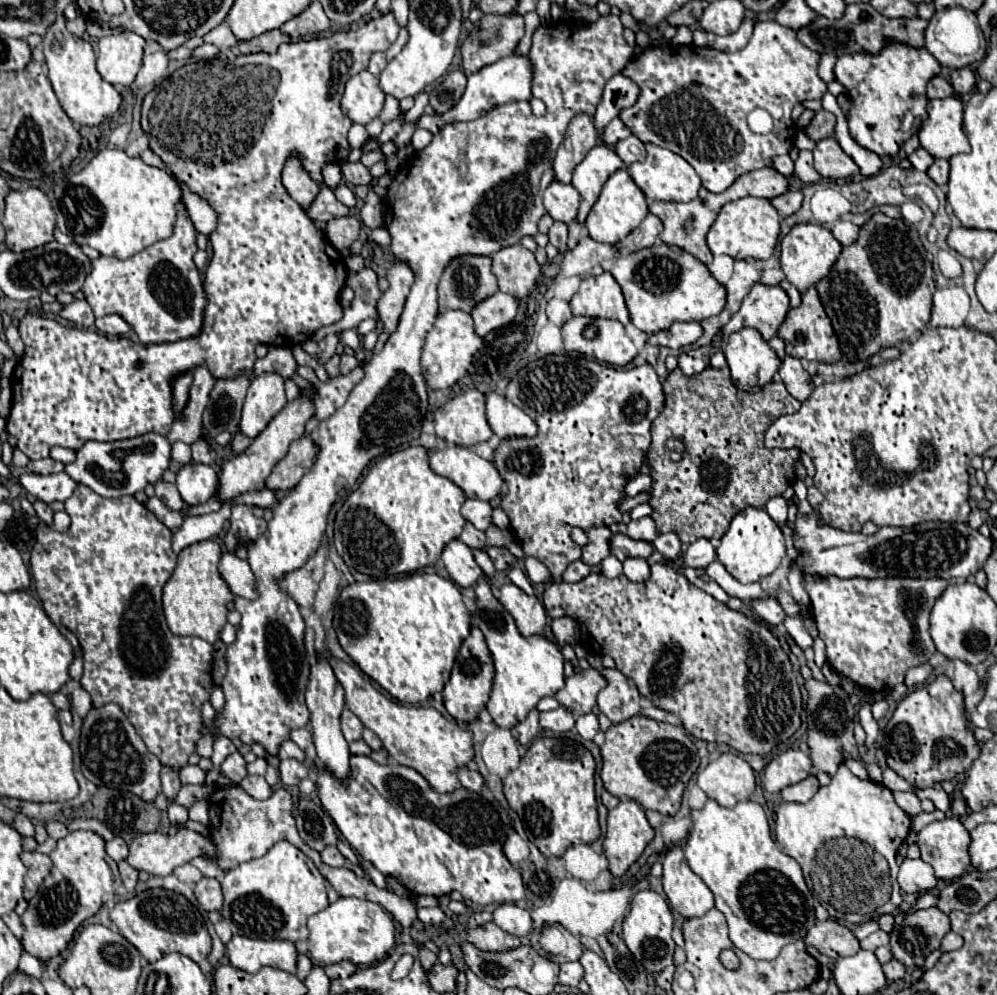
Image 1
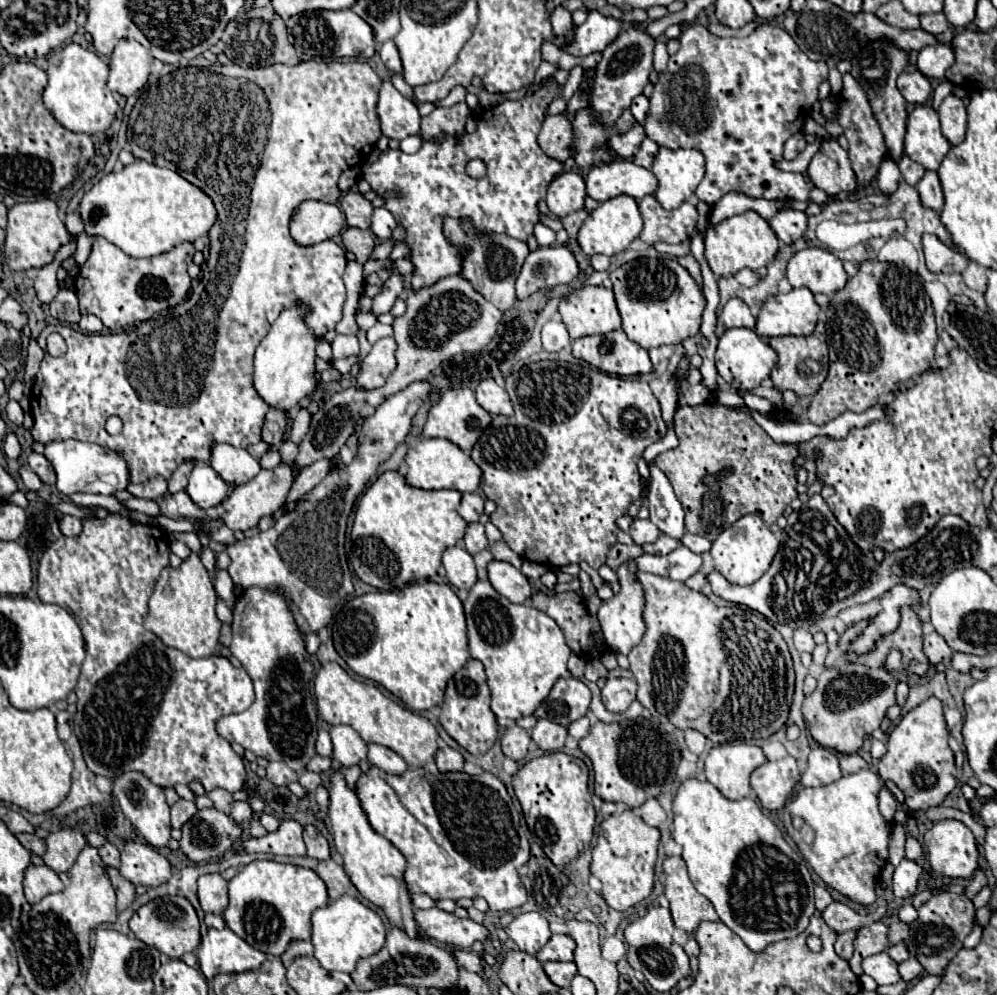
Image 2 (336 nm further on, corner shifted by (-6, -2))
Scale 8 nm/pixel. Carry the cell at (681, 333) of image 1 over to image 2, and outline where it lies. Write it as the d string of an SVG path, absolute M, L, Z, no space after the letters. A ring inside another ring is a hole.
M730 299L726 305L724 305L724 311L718 315L718 323L716 323L716 335L720 337L726 329L732 329L732 327L748 327L748 329L754 329L756 325L756 319L752 317L748 305L740 299Z

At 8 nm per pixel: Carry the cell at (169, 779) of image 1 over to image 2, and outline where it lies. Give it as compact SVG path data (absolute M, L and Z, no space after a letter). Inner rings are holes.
M180 799L176 805L172 805L172 827L182 829L182 825L196 813L196 803L194 801Z

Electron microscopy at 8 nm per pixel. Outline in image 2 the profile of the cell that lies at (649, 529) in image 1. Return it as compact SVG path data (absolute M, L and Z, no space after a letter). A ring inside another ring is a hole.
M634 519L630 527L630 535L636 545L644 545L656 541L660 537L660 529L650 519Z

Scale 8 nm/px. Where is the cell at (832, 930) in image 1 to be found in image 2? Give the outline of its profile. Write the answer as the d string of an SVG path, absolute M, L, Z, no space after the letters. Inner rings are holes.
M876 921L870 927L858 929L858 935L856 935L856 941L854 941L854 955L850 959L850 967L858 977L864 973L862 967L860 967L864 957L888 949L886 935L888 935L888 927L882 921Z

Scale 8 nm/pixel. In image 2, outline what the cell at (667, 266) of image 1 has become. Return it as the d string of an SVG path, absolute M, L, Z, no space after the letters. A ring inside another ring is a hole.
M634 259L616 267L610 273L610 281L614 285L616 303L622 315L622 329L640 347L652 349L660 345L674 345L698 333L700 323L702 323L702 311L706 307L706 299L702 295L702 289L694 281L694 277L676 259Z

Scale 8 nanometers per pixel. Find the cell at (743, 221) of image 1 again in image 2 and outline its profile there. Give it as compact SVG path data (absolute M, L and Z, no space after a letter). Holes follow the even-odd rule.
M746 211L742 215L728 217L718 225L710 227L704 233L704 247L706 247L704 257L712 273L716 277L726 277L726 275L736 275L744 267L756 271L768 265L778 251L778 237L766 219L762 219L756 211Z

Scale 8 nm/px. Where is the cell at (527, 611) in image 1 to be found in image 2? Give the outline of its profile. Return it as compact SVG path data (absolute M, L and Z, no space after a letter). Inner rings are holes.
M492 561L488 565L488 579L492 587L512 603L524 603L532 597L532 587L526 575L514 565L508 565L504 561Z

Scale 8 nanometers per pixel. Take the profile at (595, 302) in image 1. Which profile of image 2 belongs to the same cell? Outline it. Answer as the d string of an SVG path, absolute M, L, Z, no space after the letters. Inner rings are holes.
M584 285L578 293L562 299L558 311L570 333L570 339L608 333L622 327L614 291L604 285Z

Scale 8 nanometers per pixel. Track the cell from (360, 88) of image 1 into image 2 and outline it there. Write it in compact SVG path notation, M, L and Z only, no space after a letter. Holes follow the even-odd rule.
M384 81L380 87L376 115L380 119L382 133L388 139L400 141L408 135L420 133L418 107L404 95L400 95L400 91L390 81Z

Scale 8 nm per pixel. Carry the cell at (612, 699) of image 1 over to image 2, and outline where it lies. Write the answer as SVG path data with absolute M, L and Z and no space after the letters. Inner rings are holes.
M608 679L602 689L602 703L612 713L622 713L636 699L636 681L634 679Z

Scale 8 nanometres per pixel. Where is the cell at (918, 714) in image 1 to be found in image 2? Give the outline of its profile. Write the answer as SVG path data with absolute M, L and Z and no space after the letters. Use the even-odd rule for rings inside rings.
M926 699L900 719L890 733L888 751L880 759L878 769L882 779L894 781L902 789L910 811L926 811L944 801L944 797L956 787L956 765L954 753L948 745L944 705L940 699Z

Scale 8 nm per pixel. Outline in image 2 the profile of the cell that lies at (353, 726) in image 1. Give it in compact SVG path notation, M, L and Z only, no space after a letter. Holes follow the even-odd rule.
M334 725L332 743L334 743L334 757L342 763L342 767L356 765L366 757L366 741L350 725Z

